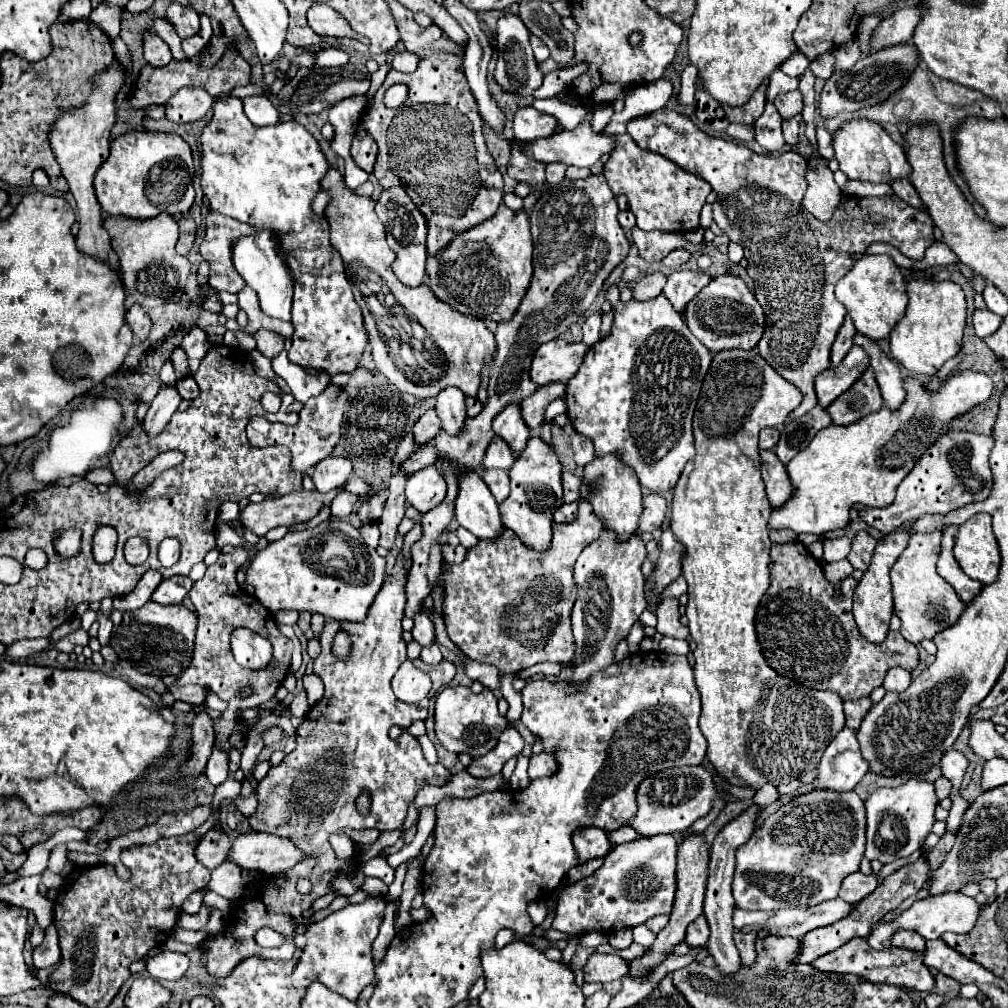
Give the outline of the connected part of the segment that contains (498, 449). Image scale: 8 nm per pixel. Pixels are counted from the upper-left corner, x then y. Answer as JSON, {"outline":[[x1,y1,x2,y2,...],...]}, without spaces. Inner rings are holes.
{"outline":[[494,436,486,450,486,456,484,456,484,464,482,464,484,470,490,470,490,468,508,470,514,462,516,462,516,454,510,452,510,446,506,446,506,442,502,438]]}

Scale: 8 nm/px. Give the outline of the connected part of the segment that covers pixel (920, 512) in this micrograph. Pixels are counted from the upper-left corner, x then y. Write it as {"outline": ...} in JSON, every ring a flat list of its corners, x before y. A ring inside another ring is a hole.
{"outline":[[948,430,938,436,938,442,922,454,912,472,900,482,896,488,896,500,886,508,865,507,858,511,859,516,870,526,888,534,894,528,916,522,926,514,948,514,972,502,982,502,990,496,992,490,992,472,988,464,990,450,994,446,994,438,976,432,956,432],[962,470,970,470,974,478,962,478]]}

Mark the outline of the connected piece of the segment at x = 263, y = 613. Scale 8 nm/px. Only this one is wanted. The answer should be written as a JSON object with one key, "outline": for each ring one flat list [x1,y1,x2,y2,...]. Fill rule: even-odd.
{"outline":[[236,548,230,554,220,554,218,562,208,566,206,574,202,580,194,582,192,590,190,590,190,600,196,608,198,614,198,630,196,630,196,640,194,640,194,654,192,654,192,662,190,666,182,672,182,676,176,680,178,686,184,684,208,684,210,692,216,692,222,700,228,700,228,708,222,712,222,716,212,718,214,722,214,730,216,730,216,740,214,746,224,750,226,754,236,748,236,750,244,750,246,746,246,732,244,732,244,722,240,718,240,710,246,710,254,704,262,704,266,700,272,700,278,686,284,682,288,670,290,670,290,662,292,662,292,640,286,638,274,620,274,614,270,614,270,610,266,610,252,594,244,592,240,588,240,584,236,582,236,568,242,566,246,562,246,552,242,548],[244,626,250,628,254,632,258,632,260,636,266,636,276,652,276,658,270,662,268,668,264,670,248,670,236,664,232,650,230,650,230,634,234,628],[246,684,252,684,254,694,246,700,236,698,236,692,240,688,244,688]]}

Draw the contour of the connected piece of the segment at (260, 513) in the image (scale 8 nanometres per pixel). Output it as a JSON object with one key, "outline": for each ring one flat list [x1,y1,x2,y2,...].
{"outline":[[330,490,326,494,318,494,318,492,294,492,294,494,286,494,280,498,266,498,260,504,248,504,242,512,240,512,240,524,258,534,264,536,268,530,276,528,276,526,292,526,298,522,308,522,310,518,314,518,322,504,330,504,332,498,338,494,340,490]]}

